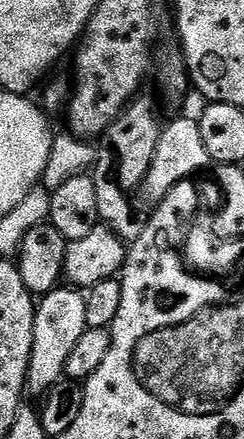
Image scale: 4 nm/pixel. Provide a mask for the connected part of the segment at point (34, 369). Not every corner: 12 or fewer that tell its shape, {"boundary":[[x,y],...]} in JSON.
{"boundary":[[86,295],[38,301],[26,391],[42,398],[88,328]]}

